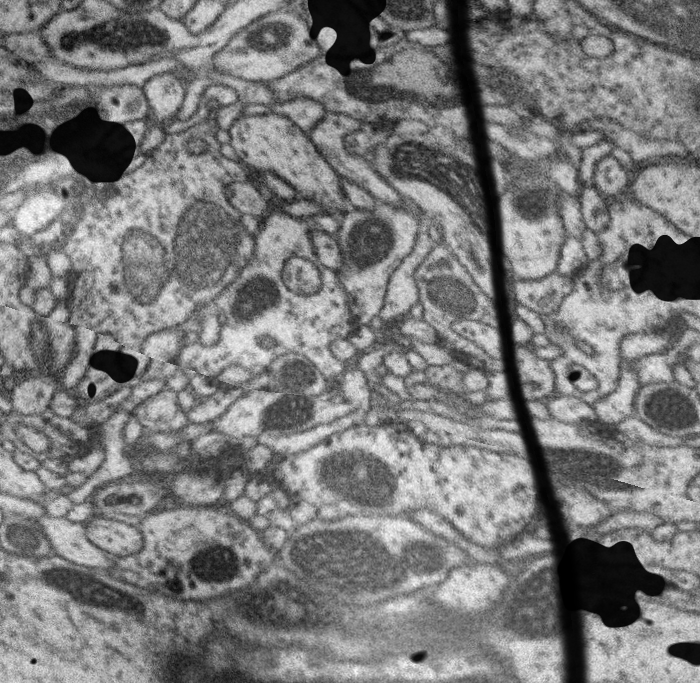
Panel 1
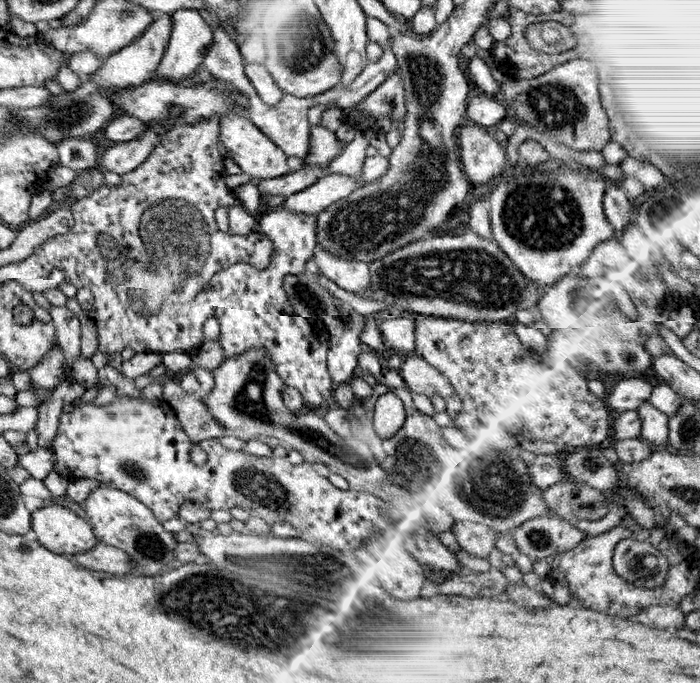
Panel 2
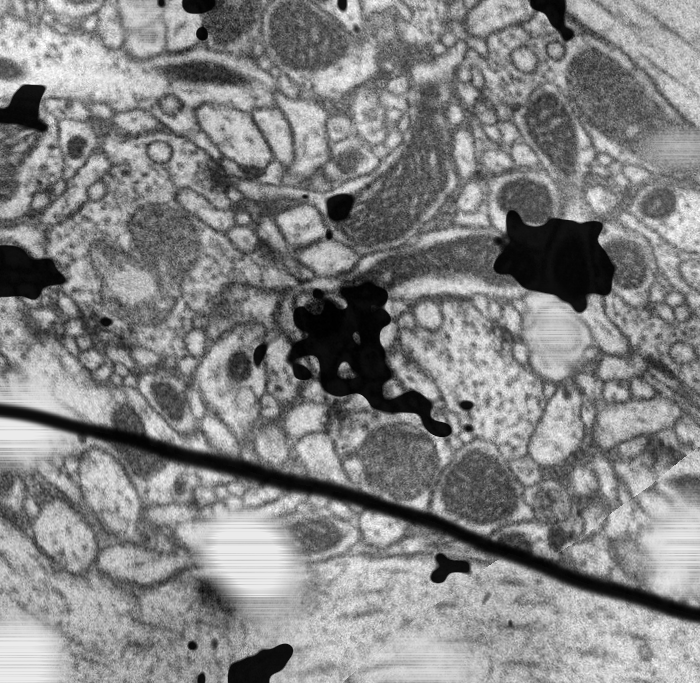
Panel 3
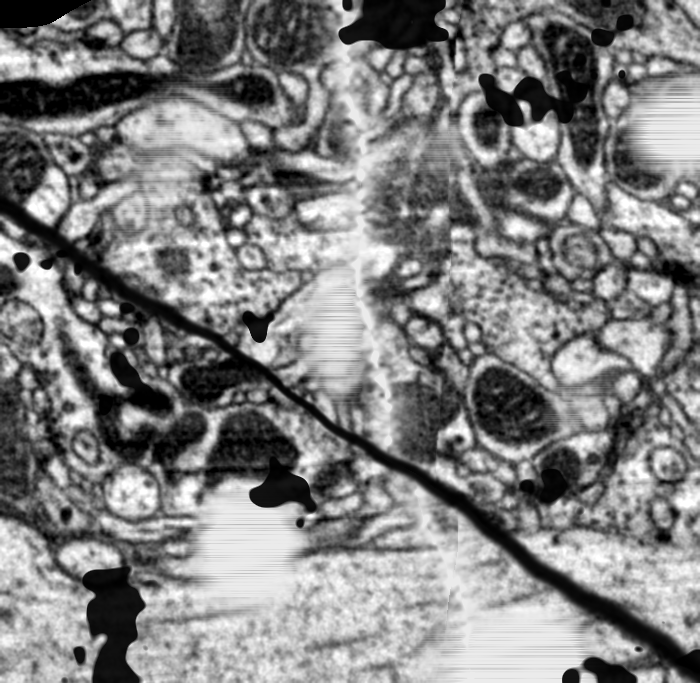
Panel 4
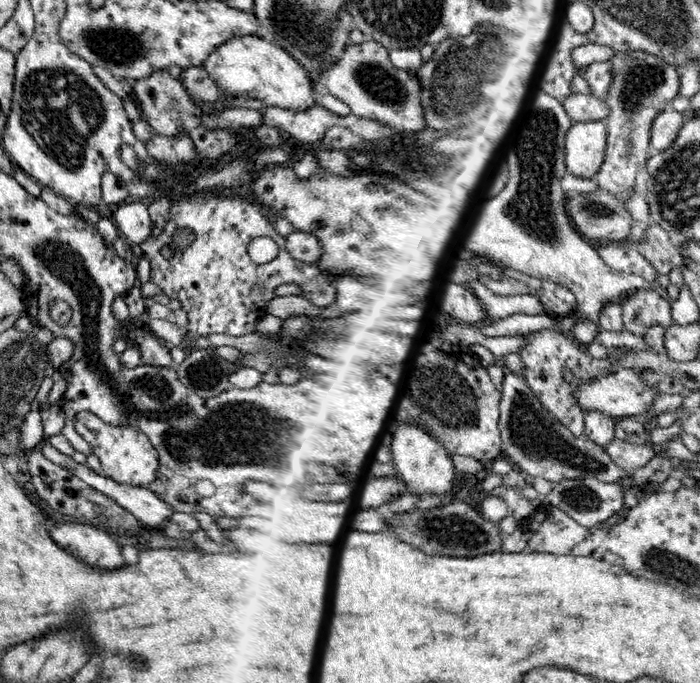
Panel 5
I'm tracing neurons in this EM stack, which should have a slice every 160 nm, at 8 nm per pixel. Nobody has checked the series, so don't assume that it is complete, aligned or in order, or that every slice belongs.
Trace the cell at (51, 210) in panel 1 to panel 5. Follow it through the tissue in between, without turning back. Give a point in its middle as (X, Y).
(65, 121)

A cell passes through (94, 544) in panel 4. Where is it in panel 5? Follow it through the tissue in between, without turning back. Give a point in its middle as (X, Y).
(88, 545)

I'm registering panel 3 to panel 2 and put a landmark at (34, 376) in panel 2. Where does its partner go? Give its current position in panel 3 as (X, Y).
(12, 372)

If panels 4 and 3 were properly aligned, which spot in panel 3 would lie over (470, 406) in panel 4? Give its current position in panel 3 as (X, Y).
(442, 477)

